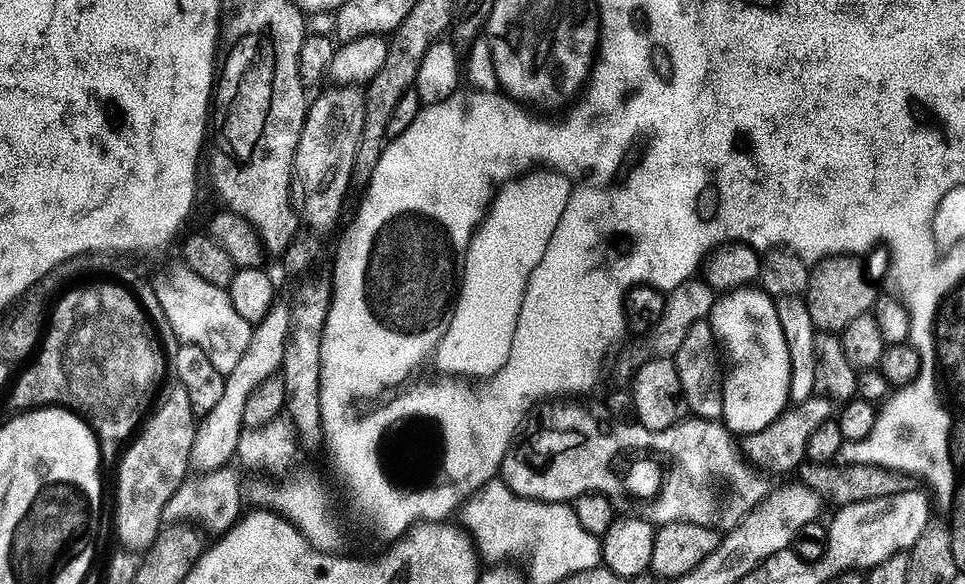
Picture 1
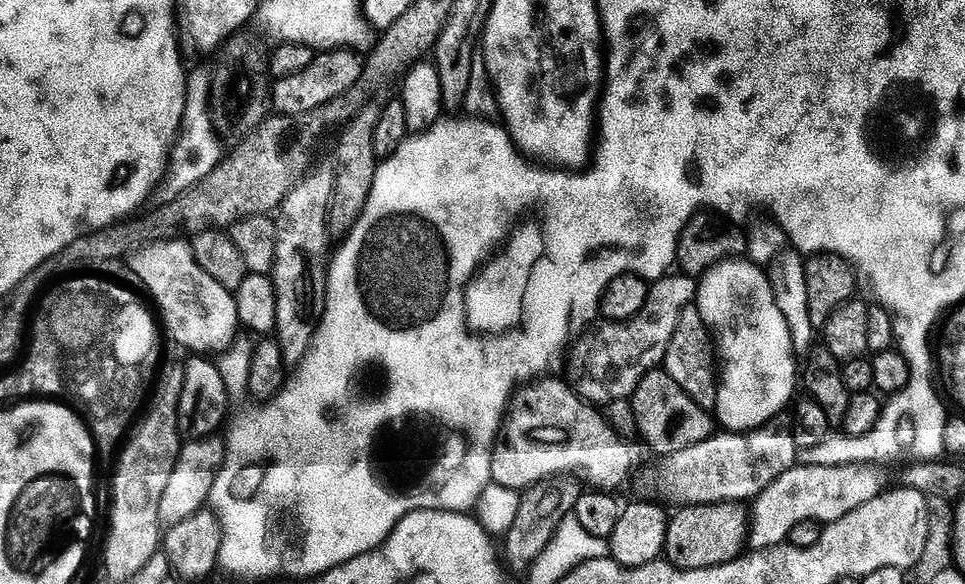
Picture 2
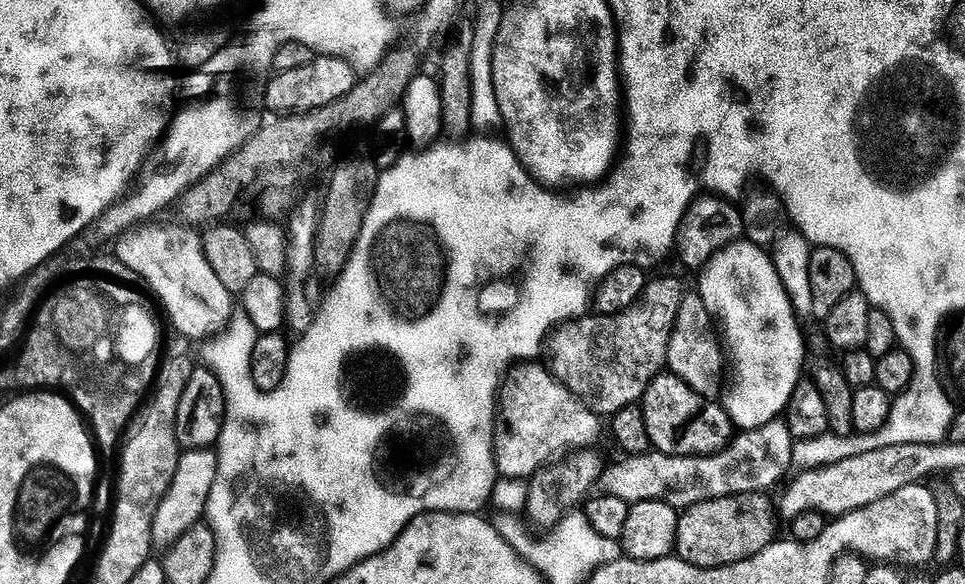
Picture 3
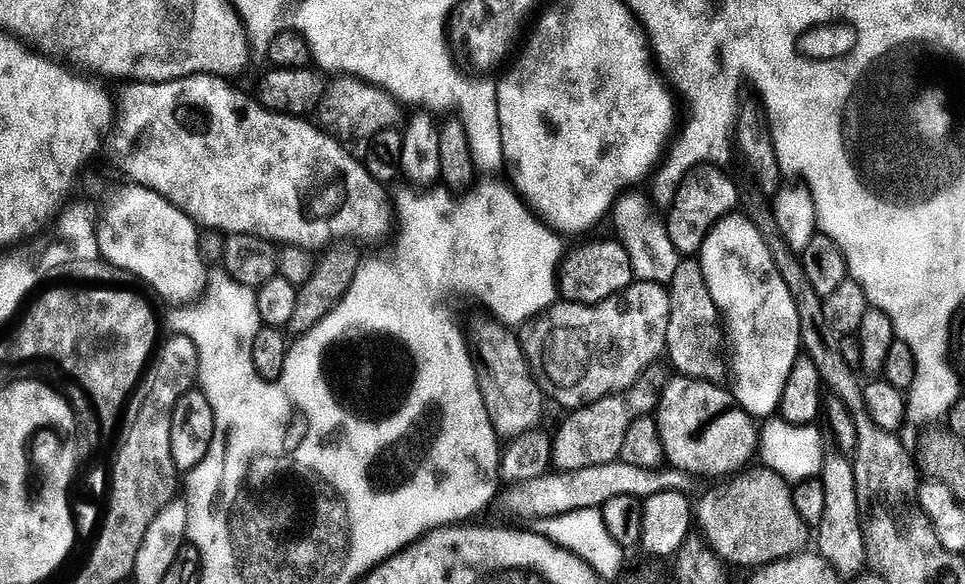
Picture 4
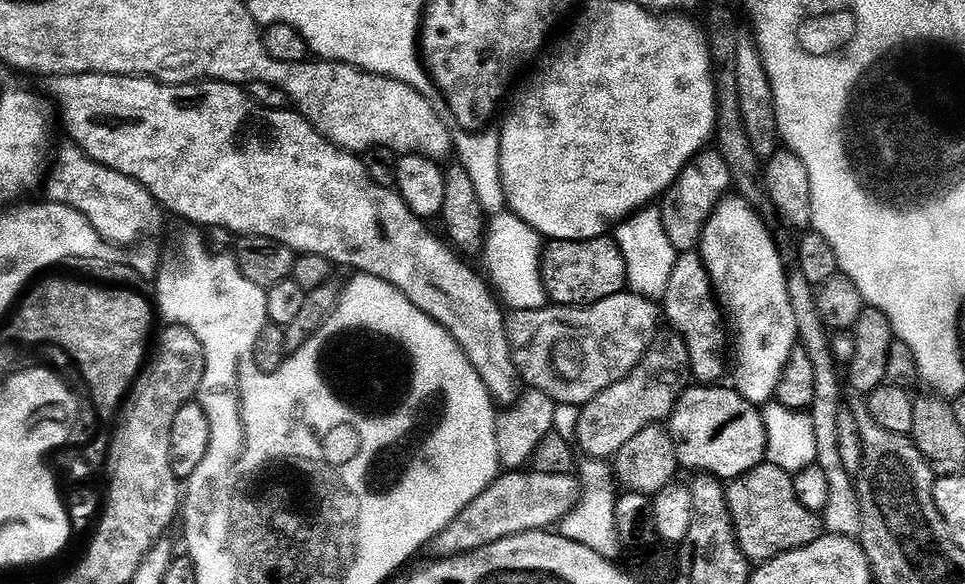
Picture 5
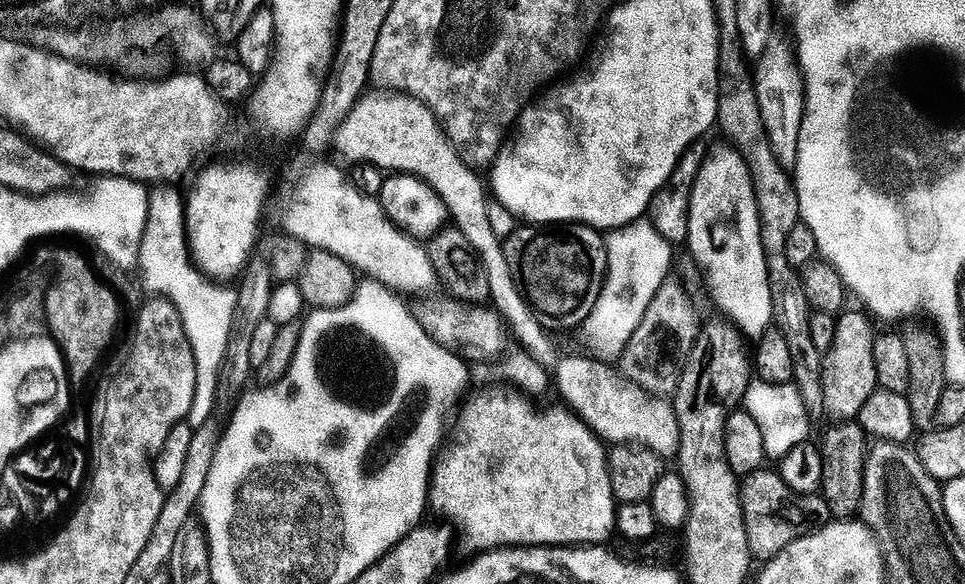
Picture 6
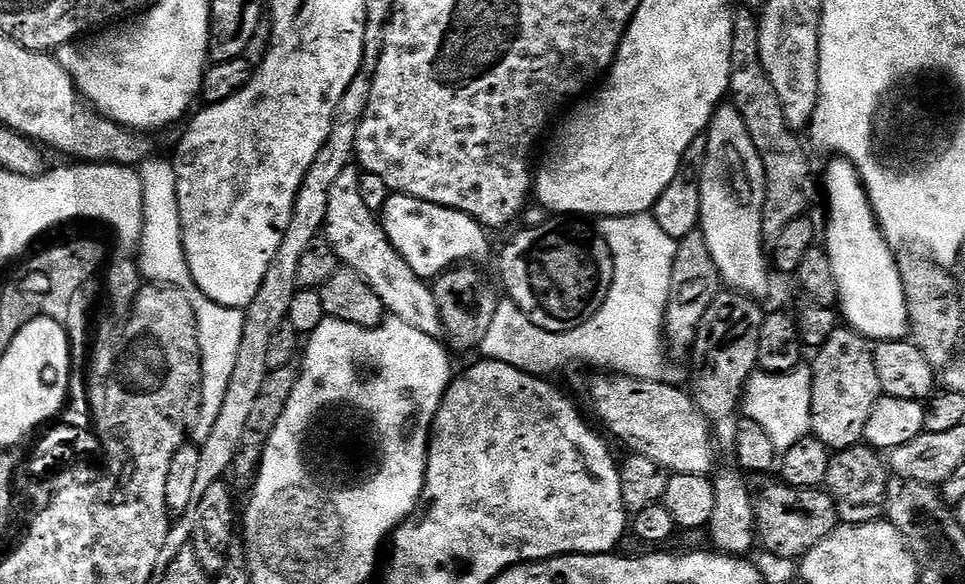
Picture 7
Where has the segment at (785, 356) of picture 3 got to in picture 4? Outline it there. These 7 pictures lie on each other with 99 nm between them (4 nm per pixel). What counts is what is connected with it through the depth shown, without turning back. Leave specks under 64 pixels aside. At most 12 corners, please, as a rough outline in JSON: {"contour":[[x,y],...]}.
{"contour":[[725,217],[698,263],[730,384],[779,413],[802,356],[796,298],[763,234]]}

